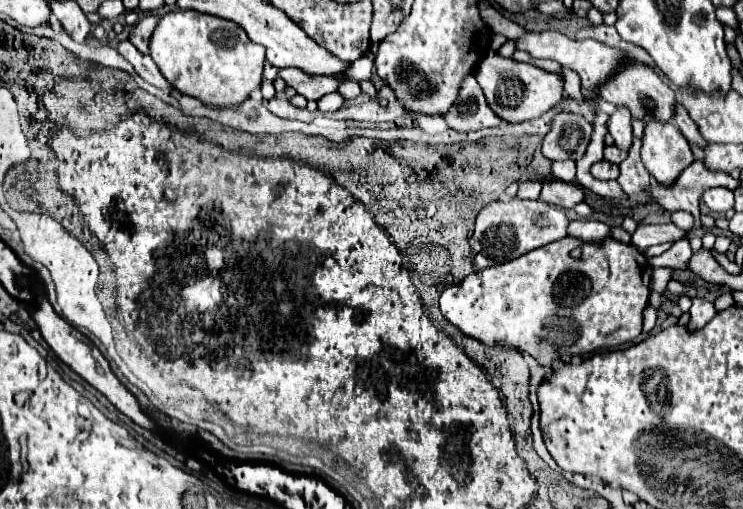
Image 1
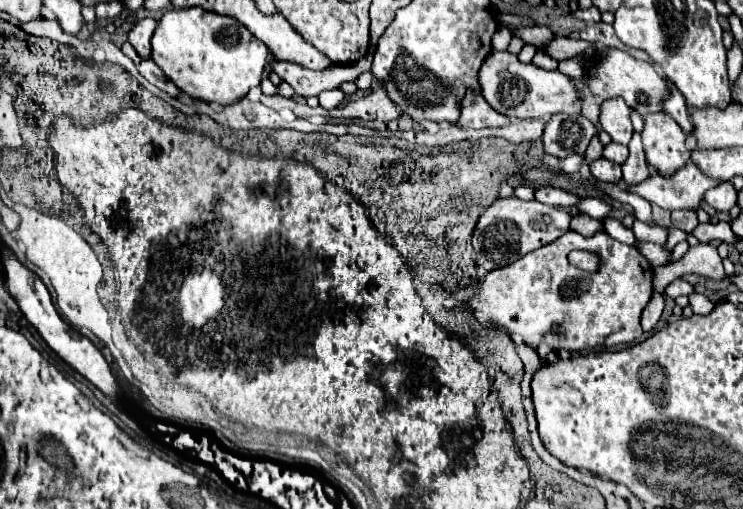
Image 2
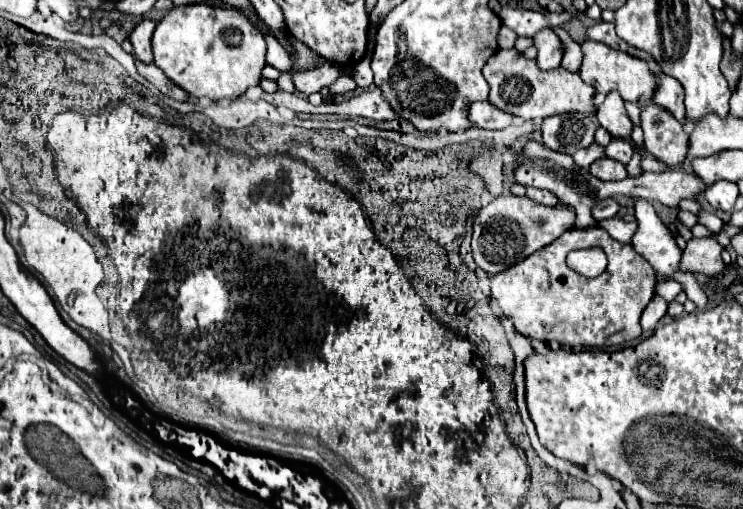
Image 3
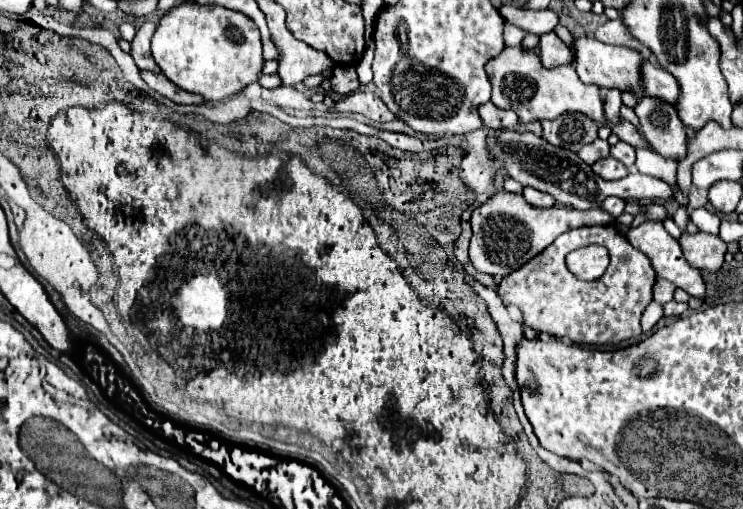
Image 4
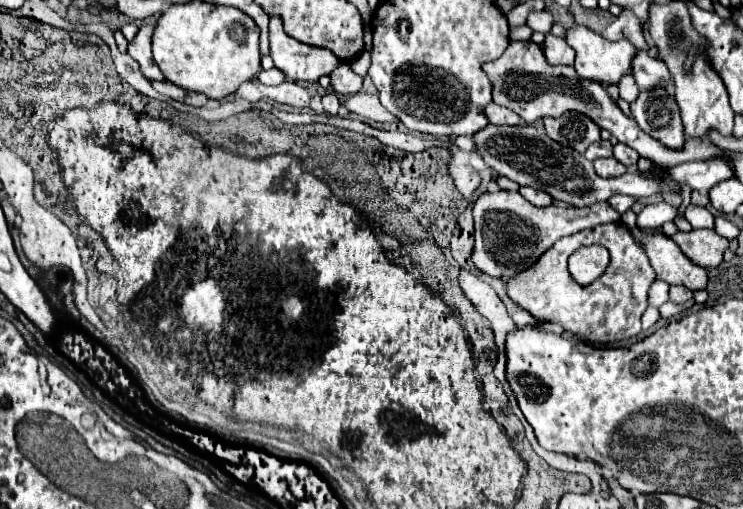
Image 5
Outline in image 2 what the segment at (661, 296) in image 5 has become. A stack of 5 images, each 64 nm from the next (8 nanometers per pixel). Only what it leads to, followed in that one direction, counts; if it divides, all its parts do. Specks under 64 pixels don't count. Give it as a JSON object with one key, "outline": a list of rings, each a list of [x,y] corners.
{"outline":[[[680,278],[680,280],[670,282],[670,284],[666,286],[664,294],[666,294],[666,296],[670,296],[670,298],[676,298],[676,296],[680,296],[680,294],[686,294],[686,296],[688,296],[692,290],[694,290],[694,288],[692,288],[686,280],[682,280],[682,278]]]}

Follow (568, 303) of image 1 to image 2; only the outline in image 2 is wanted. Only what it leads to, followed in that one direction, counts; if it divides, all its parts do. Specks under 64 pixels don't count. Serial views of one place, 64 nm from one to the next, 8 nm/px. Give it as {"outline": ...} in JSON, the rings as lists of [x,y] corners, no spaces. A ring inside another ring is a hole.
{"outline":[[[568,230],[560,240],[554,240],[552,244],[516,260],[516,264],[498,268],[496,272],[488,272],[484,282],[474,282],[450,298],[444,300],[446,308],[454,308],[456,302],[464,300],[472,308],[474,316],[482,326],[496,324],[506,334],[518,334],[522,340],[536,348],[538,342],[546,342],[552,350],[568,350],[568,352],[580,352],[590,350],[596,346],[616,346],[616,344],[628,344],[642,336],[640,326],[640,314],[648,300],[654,294],[652,286],[652,266],[644,256],[640,256],[636,246],[626,246],[614,238],[610,238],[606,232],[596,232],[594,236],[582,236],[578,232]],[[574,248],[582,248],[588,252],[598,252],[602,258],[600,270],[596,274],[584,272],[568,262],[568,252]]]}

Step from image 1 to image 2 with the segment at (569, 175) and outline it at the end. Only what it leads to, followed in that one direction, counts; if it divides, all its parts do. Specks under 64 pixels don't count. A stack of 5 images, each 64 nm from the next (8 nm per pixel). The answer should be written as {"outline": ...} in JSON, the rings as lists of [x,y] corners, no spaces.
{"outline":[[[574,154],[574,156],[564,158],[560,162],[560,168],[564,168],[564,172],[568,172],[568,174],[576,174],[576,172],[580,172],[584,160],[586,160],[586,154]]]}

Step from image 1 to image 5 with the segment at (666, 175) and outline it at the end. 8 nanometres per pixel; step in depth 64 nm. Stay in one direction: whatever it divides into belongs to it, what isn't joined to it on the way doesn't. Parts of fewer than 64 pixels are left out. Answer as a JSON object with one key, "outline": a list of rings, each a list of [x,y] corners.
{"outline":[[[662,86],[640,90],[638,98],[630,104],[630,110],[646,134],[654,136],[668,148],[684,146],[686,138],[682,132],[680,108],[668,90]]]}

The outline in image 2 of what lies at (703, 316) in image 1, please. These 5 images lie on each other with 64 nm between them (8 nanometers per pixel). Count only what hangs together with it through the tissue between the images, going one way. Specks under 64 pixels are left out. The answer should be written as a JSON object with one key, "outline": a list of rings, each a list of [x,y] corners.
{"outline":[[[698,292],[690,294],[690,306],[692,306],[692,312],[696,314],[708,314],[714,308],[712,302],[704,294],[698,294]]]}

